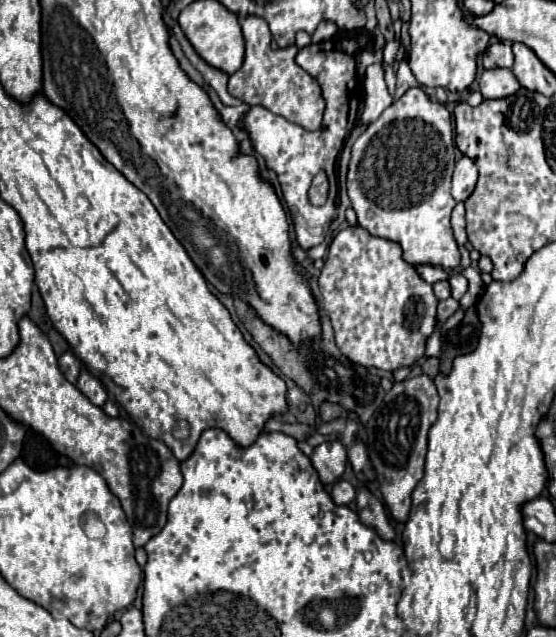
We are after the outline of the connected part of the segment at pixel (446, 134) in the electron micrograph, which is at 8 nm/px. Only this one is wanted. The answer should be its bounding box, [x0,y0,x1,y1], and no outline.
[348,89,460,269]

